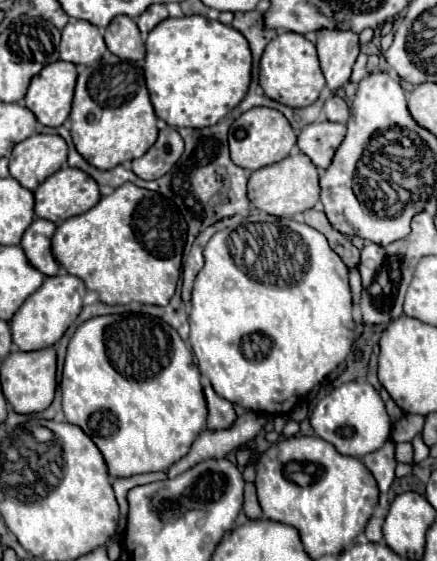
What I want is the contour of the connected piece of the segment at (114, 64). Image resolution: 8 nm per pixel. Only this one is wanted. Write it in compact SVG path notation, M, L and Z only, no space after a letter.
M105 53L93 65L77 67L77 87L71 109L71 137L79 155L97 169L113 169L151 149L157 139L157 117L149 101L141 63L123 61Z

